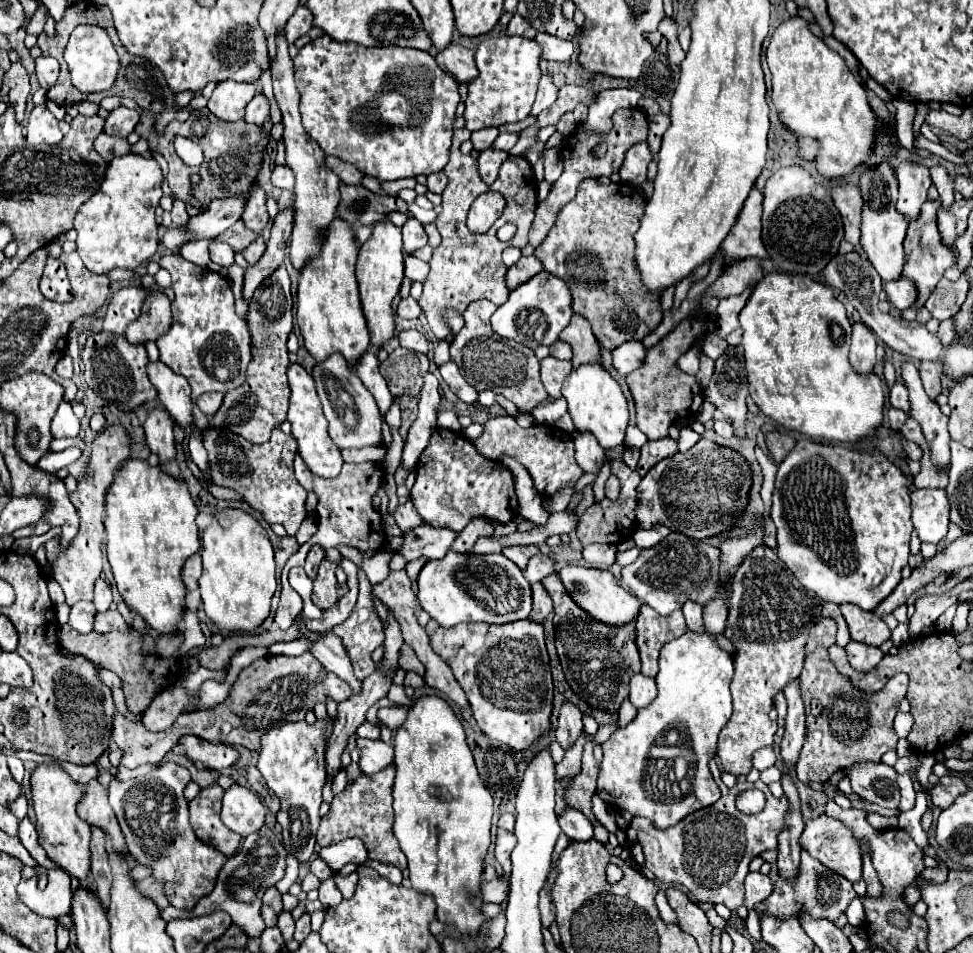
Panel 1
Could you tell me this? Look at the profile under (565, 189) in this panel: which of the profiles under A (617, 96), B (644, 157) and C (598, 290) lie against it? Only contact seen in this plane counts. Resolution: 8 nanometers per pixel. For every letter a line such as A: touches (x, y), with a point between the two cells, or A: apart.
A: touches (612, 123)
B: touches (628, 150)
C: touches (561, 208)

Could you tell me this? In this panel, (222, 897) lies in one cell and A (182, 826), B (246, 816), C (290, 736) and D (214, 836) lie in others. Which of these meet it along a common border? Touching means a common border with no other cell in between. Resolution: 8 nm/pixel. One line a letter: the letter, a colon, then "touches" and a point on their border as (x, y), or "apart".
A: touches (209, 893)
B: touches (253, 833)
C: touches (282, 844)
D: touches (237, 851)

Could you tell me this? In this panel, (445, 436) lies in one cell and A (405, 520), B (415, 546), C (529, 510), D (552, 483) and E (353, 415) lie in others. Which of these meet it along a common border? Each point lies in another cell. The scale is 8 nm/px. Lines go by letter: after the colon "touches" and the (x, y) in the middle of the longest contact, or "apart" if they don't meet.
A: touches (416, 510)
B: touches (439, 527)
C: touches (514, 483)
D: touches (482, 454)
E: apart

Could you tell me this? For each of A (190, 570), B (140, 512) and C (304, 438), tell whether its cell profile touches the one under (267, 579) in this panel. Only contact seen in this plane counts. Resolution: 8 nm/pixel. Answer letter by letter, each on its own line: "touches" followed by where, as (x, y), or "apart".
A: touches (202, 569)
B: touches (200, 542)
C: apart

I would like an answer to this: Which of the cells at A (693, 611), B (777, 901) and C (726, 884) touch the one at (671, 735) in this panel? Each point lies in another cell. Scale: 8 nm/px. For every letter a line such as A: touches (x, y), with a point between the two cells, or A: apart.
A: touches (704, 625)
B: apart
C: touches (692, 812)

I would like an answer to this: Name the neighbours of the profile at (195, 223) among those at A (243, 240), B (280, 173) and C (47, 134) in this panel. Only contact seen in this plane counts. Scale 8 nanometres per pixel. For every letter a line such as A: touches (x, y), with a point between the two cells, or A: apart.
A: touches (227, 228)
B: apart
C: apart

